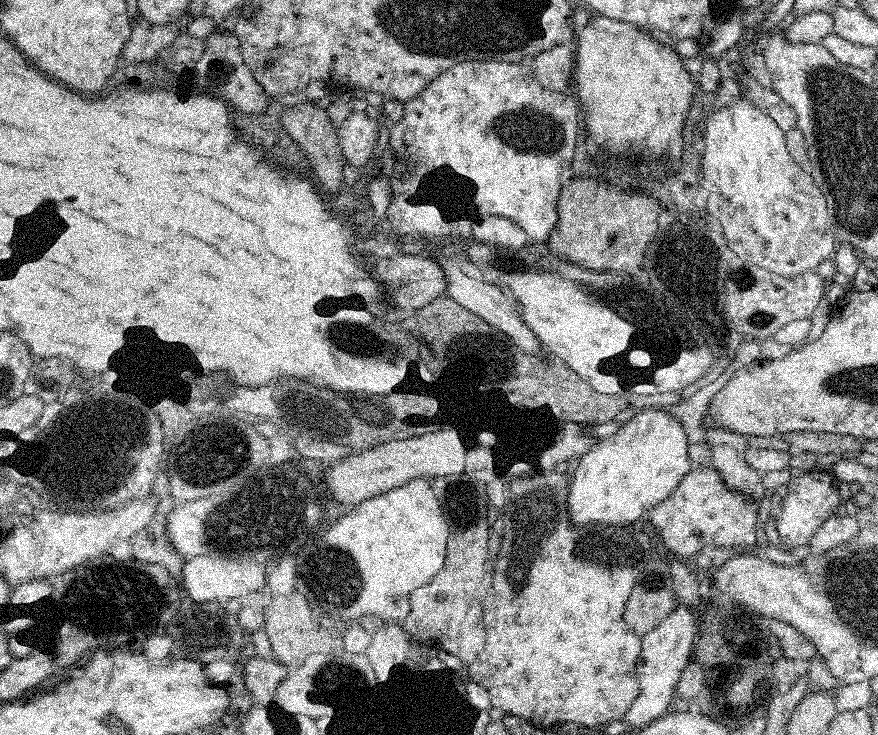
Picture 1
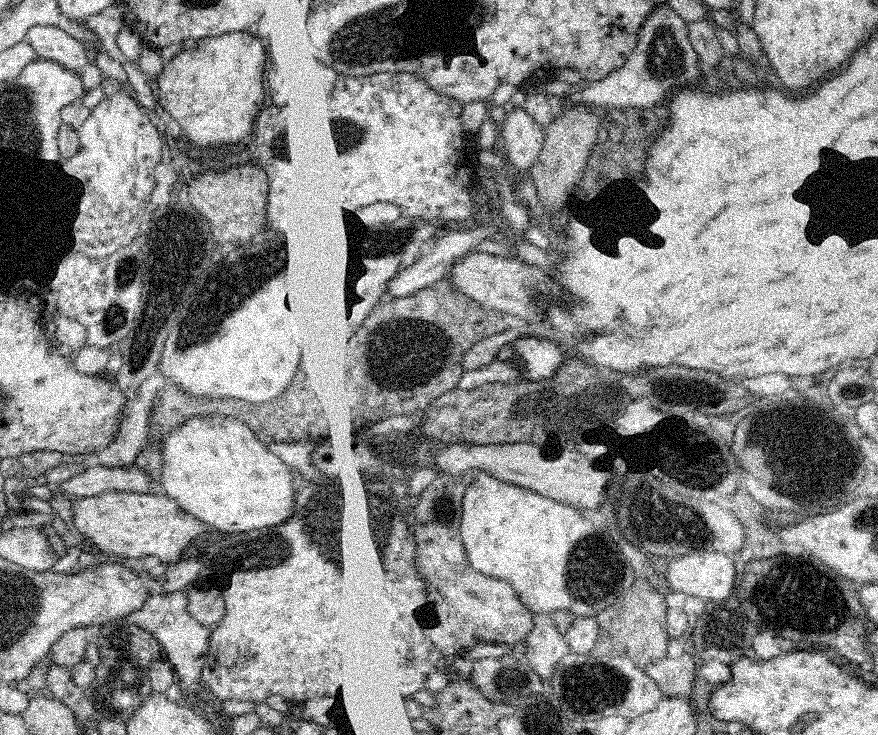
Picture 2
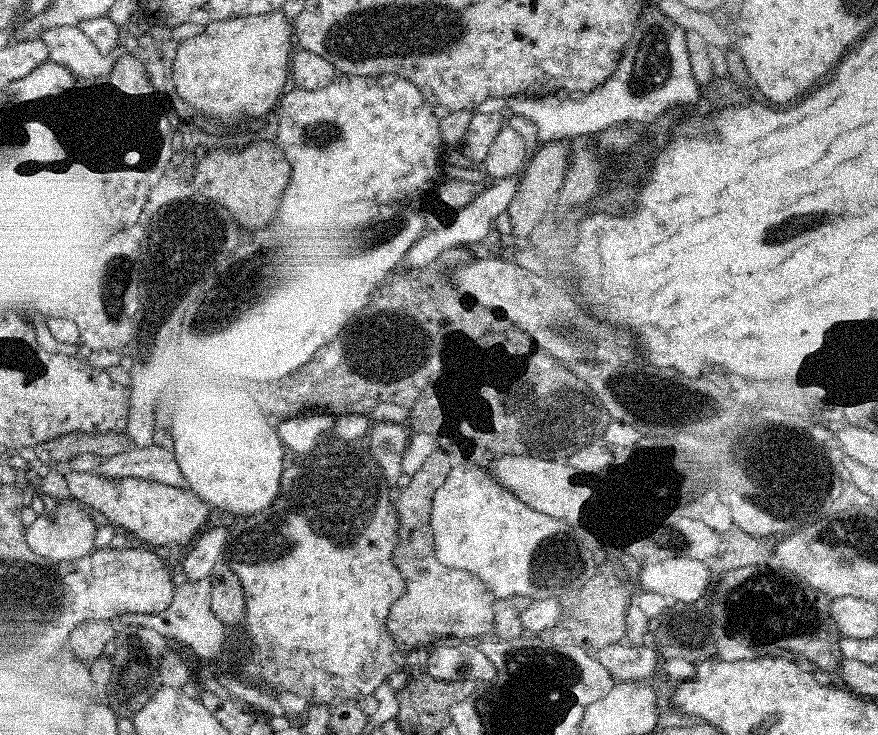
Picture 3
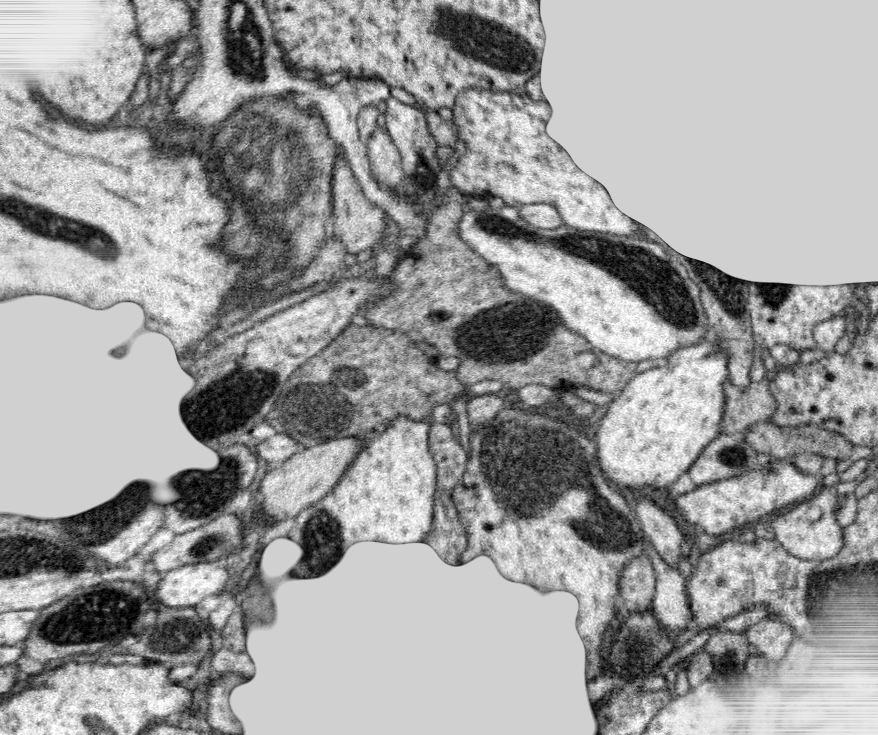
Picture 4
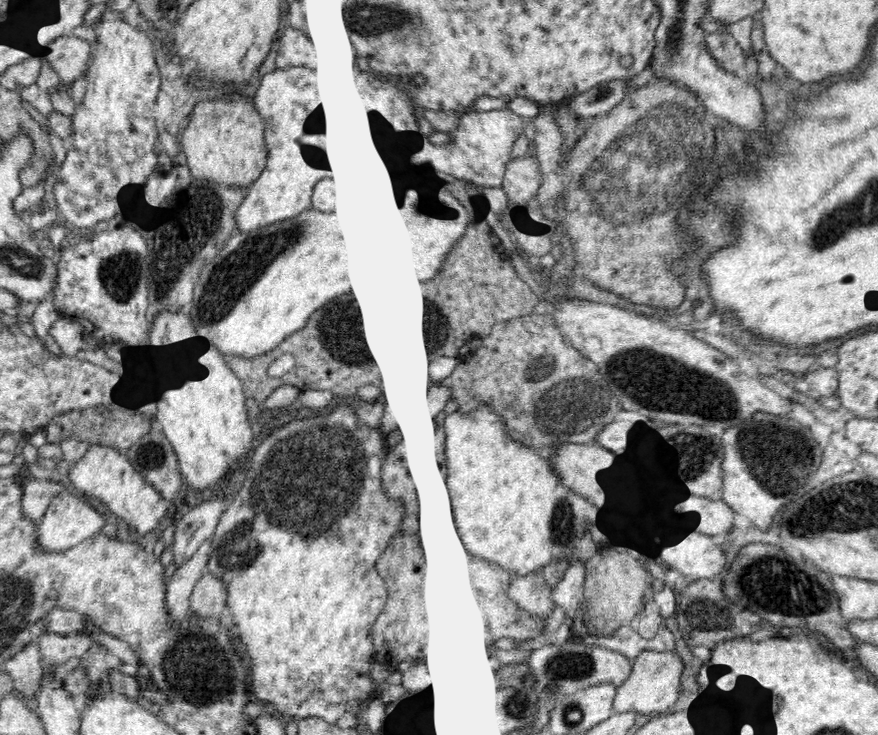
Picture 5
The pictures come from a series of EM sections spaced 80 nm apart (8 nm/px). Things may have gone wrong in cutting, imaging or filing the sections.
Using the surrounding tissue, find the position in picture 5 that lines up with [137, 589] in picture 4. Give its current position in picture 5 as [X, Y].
[733, 554]

